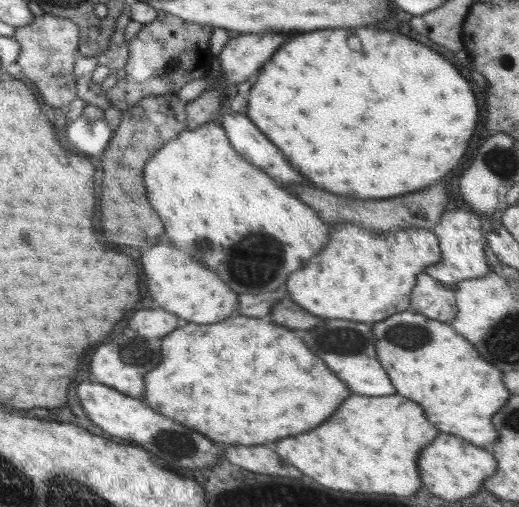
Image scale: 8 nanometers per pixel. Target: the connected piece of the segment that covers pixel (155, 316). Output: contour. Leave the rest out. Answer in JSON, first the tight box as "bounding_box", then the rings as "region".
{"bounding_box":[130,309,187,338],"region":[[[144,309],[130,317],[130,329],[136,329],[136,333],[142,337],[162,338],[187,322],[166,309]]]}

